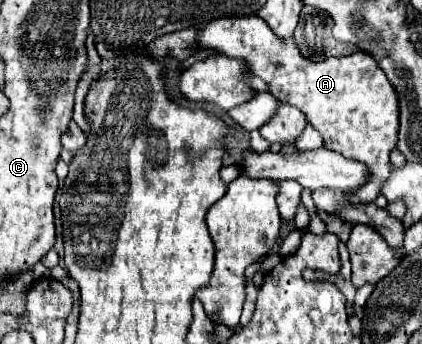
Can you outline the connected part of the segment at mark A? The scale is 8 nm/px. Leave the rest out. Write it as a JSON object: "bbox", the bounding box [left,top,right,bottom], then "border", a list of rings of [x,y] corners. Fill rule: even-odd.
{"bbox":[198,17,398,205],"border":[[[224,17],[210,21],[200,27],[198,33],[198,49],[218,49],[226,57],[240,59],[248,65],[248,69],[258,75],[262,81],[268,83],[268,91],[284,103],[296,105],[300,111],[304,111],[306,121],[320,131],[324,137],[324,147],[334,149],[348,159],[356,159],[360,163],[366,163],[368,173],[372,179],[354,192],[345,192],[346,201],[352,205],[358,203],[374,203],[376,197],[382,193],[382,185],[390,177],[390,153],[398,143],[398,95],[394,87],[388,83],[386,75],[378,67],[378,63],[366,55],[366,53],[354,53],[350,57],[330,57],[326,61],[310,61],[304,57],[294,41],[294,37],[282,39],[272,33],[272,29],[262,21],[260,17]]]}

